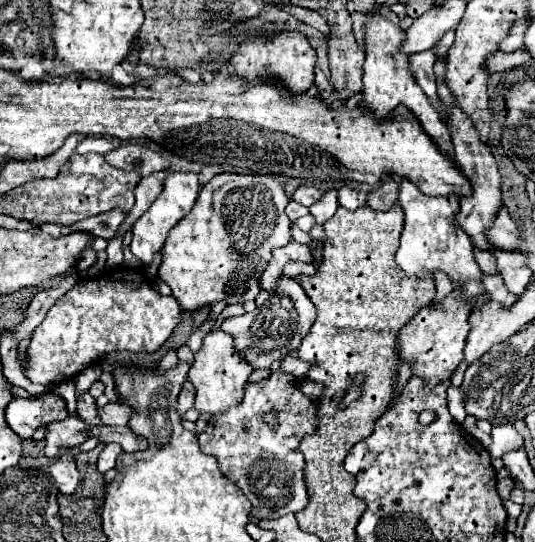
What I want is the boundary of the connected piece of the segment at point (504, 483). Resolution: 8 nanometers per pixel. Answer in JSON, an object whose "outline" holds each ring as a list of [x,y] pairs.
{"outline":[[[511,476],[499,478],[499,480],[497,480],[497,492],[499,492],[499,496],[501,496],[503,500],[507,500],[509,494],[511,494],[511,490],[513,490],[513,486],[515,486],[515,480],[513,480]]]}

